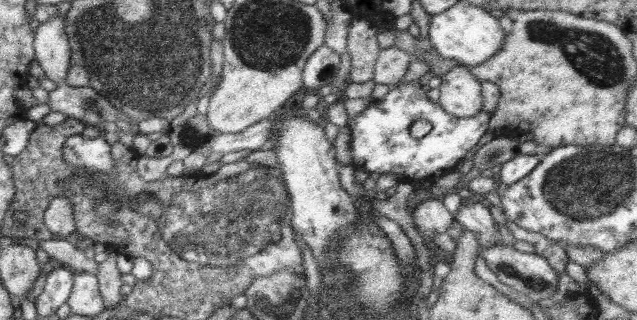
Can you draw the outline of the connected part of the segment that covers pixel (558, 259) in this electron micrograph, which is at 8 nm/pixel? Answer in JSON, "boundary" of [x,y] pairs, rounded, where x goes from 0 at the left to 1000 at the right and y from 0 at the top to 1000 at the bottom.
{"boundary":[[[766,638],[766,647],[776,694],[791,703],[805,731],[810,753],[821,750],[823,756],[837,763],[838,788],[845,794],[845,800],[851,800],[851,806],[860,813],[860,825],[870,838],[876,866],[885,856],[889,825],[896,813],[892,806],[892,797],[889,797],[889,784],[885,784],[882,766],[870,756],[870,750],[863,750],[863,744],[857,744],[857,738],[851,738],[851,731],[829,725],[824,713],[807,700],[807,694],[788,663],[788,653],[771,638]]]}

